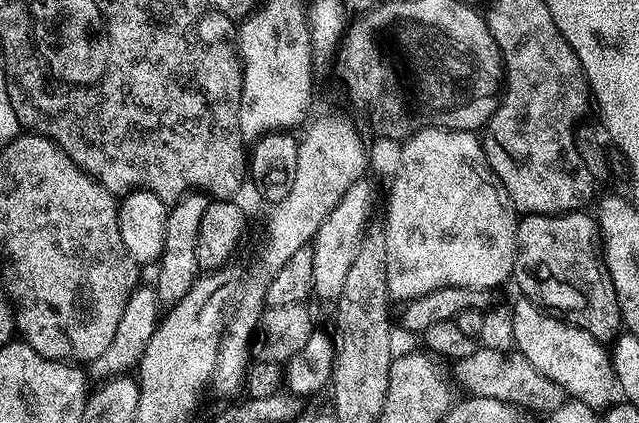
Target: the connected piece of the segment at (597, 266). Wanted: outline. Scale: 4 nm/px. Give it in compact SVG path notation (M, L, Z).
M586 210L566 215L524 214L515 242L513 283L532 303L566 319L570 326L585 329L601 344L610 344L621 334L623 318L609 269L601 258L599 224Z

